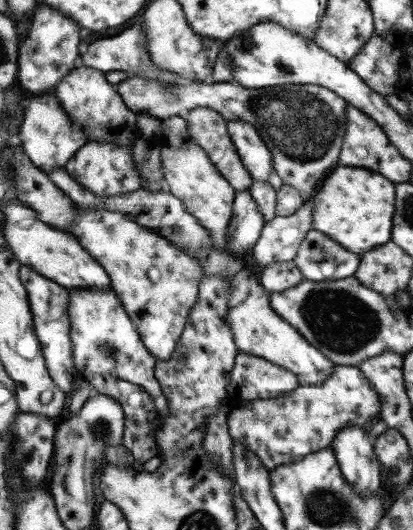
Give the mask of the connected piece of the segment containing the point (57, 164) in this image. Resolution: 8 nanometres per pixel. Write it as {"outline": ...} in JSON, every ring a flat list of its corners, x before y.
{"outline":[[51,91,31,95,27,101,22,110,22,123,17,132,22,151,32,165,44,172,64,168,64,164,73,154,88,142,86,132,78,124,70,121]]}

